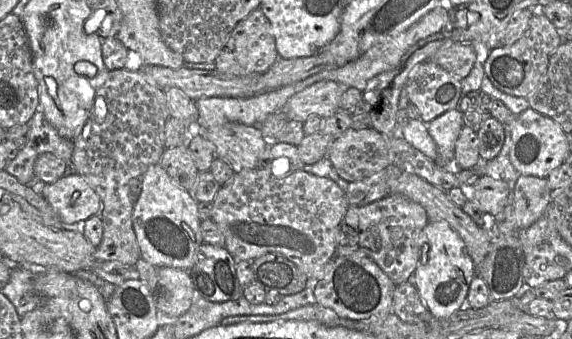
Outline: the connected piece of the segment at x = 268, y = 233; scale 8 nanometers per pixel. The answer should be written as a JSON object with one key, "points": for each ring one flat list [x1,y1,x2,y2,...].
{"points":[[257,166,235,173,221,186,213,200,210,219,222,232,224,247,235,263,253,261,265,254,274,253,293,262,308,279,320,280,326,264,335,256,340,226,349,206,346,193,329,178,302,170,277,177,270,169]]}

